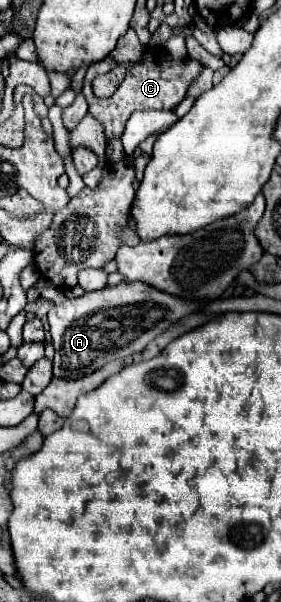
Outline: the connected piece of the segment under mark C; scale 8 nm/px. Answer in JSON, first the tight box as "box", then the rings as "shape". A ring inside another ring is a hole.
{"box":[83,47,203,143],"shape":[[[145,47],[139,61],[127,69],[127,75],[125,75],[123,83],[119,85],[117,93],[109,99],[97,99],[91,89],[93,77],[107,73],[115,65],[117,65],[117,61],[111,57],[107,57],[105,61],[99,61],[97,65],[91,65],[85,73],[85,85],[83,85],[83,95],[89,103],[89,113],[93,113],[93,117],[97,117],[97,121],[103,123],[103,133],[105,133],[107,143],[113,139],[119,139],[123,135],[125,123],[131,117],[131,113],[145,111],[145,109],[175,109],[185,99],[189,85],[203,71],[203,65],[191,57],[173,59],[165,47]]]}

